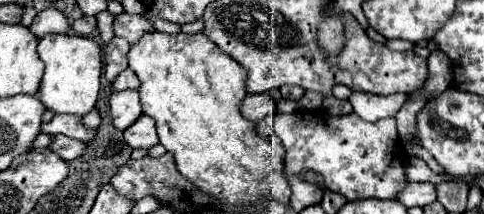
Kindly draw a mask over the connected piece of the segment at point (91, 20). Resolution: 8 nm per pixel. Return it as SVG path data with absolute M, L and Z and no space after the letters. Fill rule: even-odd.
M78 17L78 19L74 19L72 29L74 29L74 33L90 35L96 29L96 17Z

